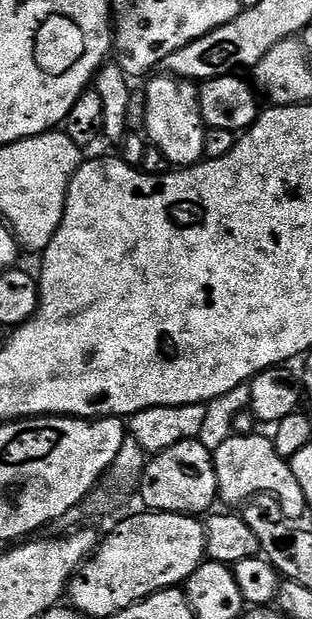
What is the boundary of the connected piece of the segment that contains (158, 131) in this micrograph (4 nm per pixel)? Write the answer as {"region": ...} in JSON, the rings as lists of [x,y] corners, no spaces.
{"region":[[[152,76],[146,82],[148,85],[145,85],[147,94],[147,102],[145,103],[146,140],[152,146],[159,148],[172,166],[197,165],[204,160],[203,152],[205,151],[205,135],[207,134],[201,115],[199,85],[193,81],[186,81],[183,77],[155,76]]]}

